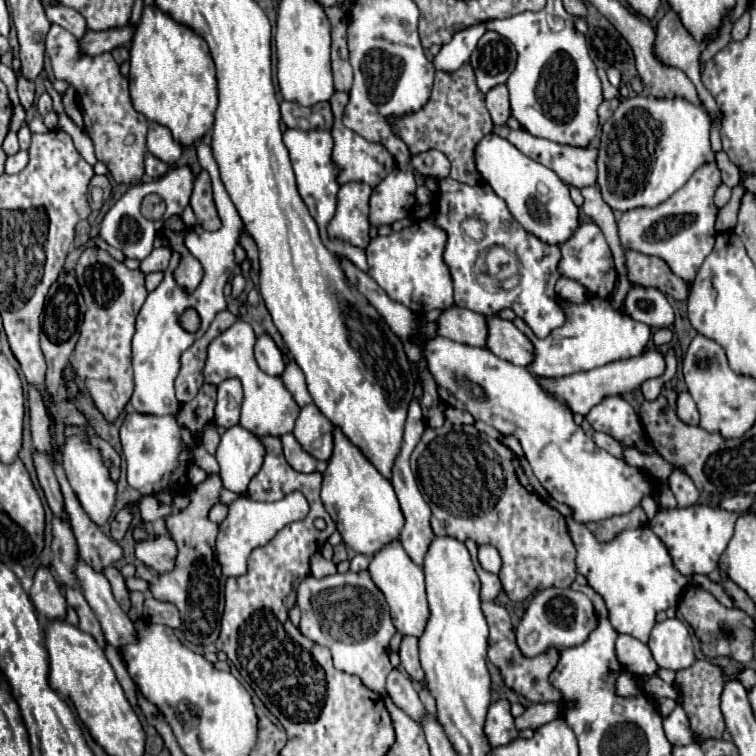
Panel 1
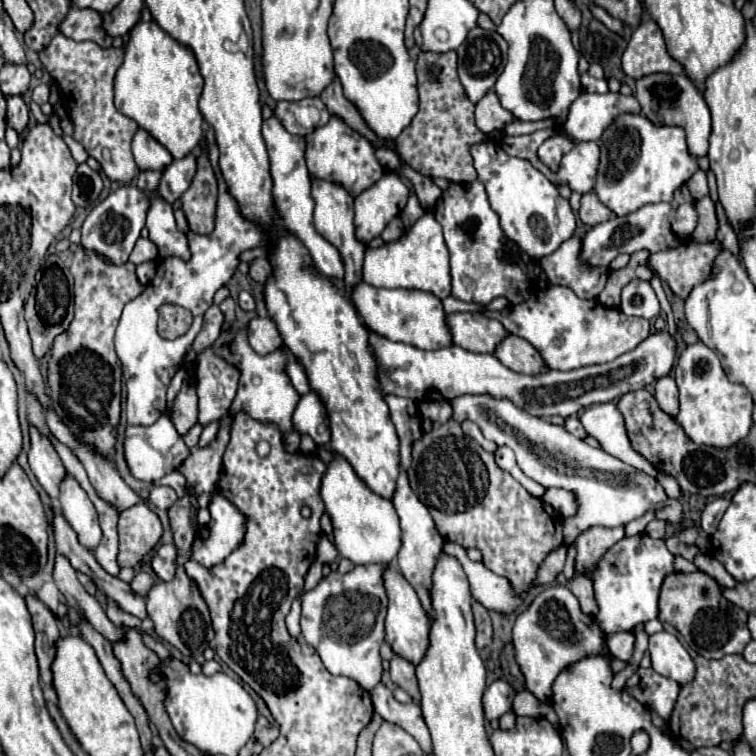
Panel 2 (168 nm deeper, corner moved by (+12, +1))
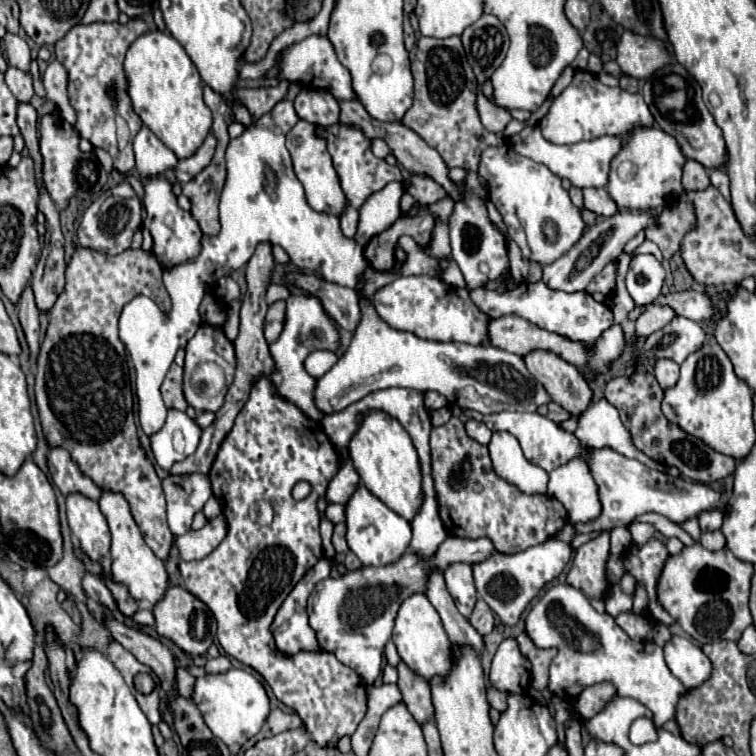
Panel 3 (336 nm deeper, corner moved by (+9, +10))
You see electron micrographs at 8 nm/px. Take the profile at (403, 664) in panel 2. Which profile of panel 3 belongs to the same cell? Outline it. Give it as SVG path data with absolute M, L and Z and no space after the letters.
M403 661L397 665L399 671L399 691L403 695L403 703L409 709L409 713L413 715L413 719L423 725L427 721L433 719L433 703L431 703L431 691L429 691L429 683L421 677L417 677Z

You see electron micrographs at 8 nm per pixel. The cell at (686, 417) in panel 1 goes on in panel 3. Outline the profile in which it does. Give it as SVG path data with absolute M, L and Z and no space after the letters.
M657 359L655 363L655 377L663 389L669 389L679 379L679 365L671 359Z

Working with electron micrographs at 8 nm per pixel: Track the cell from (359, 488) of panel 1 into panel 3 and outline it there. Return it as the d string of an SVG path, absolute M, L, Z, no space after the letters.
M359 485L359 489L351 495L347 503L347 543L349 549L359 557L359 561L367 565L391 565L391 561L397 561L411 543L411 525L403 517L399 517L395 511L391 511L383 501L379 501L371 491L365 489L365 485Z

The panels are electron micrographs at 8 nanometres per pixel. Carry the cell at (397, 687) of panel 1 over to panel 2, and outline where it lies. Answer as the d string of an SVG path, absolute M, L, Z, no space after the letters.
M382 682L372 688L370 696L372 696L374 712L378 712L386 722L398 724L410 736L414 736L414 740L420 744L424 754L432 752L430 732L426 728L426 722L422 718L422 712L420 712L418 704L402 704L402 702L398 702L394 698L392 690L386 684L382 684Z

